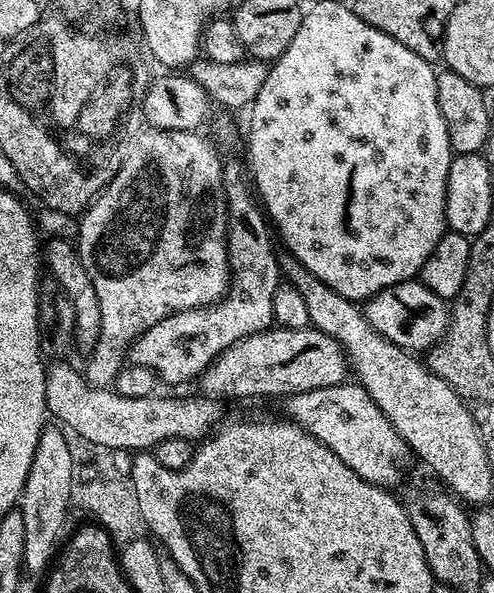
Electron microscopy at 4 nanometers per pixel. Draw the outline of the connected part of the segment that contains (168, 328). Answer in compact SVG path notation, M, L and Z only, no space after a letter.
M230 175L225 186L225 210L229 214L229 222L225 226L225 245L229 255L231 277L228 292L216 304L183 310L163 318L155 326L151 326L151 330L147 330L144 336L138 338L129 350L130 361L134 360L141 368L150 368L159 379L166 380L169 384L185 384L188 380L196 381L201 373L207 370L207 366L211 366L213 359L223 354L223 350L227 350L232 344L251 334L259 334L274 327L273 299L279 283L279 256L278 253L273 253L273 244L269 241L271 230L267 225L266 217L247 180L246 184L243 177Z

